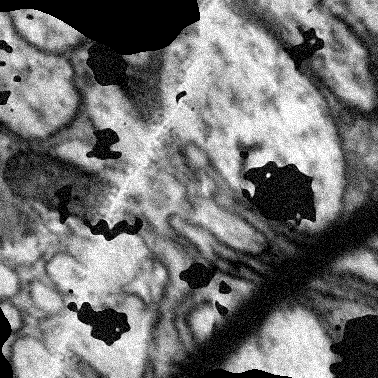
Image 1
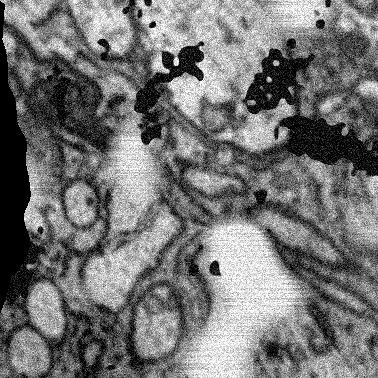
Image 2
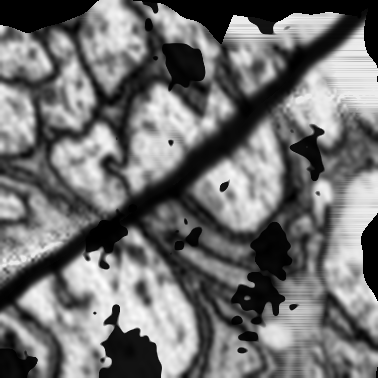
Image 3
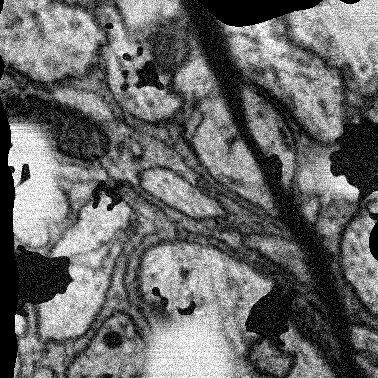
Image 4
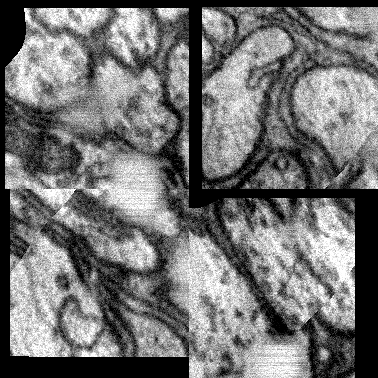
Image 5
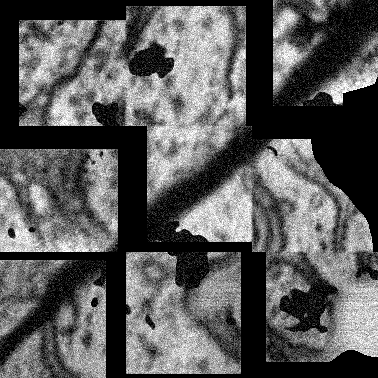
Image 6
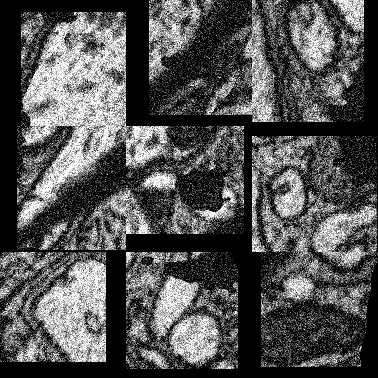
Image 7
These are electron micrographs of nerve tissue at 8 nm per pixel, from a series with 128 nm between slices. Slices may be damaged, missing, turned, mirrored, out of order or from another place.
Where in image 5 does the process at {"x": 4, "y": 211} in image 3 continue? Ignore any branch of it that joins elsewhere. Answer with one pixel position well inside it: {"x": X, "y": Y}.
{"x": 331, "y": 13}

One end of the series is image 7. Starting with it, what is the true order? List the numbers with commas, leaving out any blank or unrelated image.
7, 2, 1, 4, 5, 6, 3

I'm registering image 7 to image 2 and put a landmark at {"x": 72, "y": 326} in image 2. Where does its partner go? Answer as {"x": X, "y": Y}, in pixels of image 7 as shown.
{"x": 157, "y": 298}

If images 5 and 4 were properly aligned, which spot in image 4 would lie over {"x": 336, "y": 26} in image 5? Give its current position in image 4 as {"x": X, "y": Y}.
{"x": 161, "y": 195}

